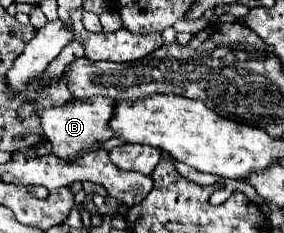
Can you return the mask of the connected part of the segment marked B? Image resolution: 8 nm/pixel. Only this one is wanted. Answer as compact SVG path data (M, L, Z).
M93 96L91 100L79 100L73 98L65 102L63 106L51 106L39 110L39 124L45 132L45 138L53 144L53 154L69 160L79 150L93 150L97 142L109 140L113 134L107 128L107 122L111 118L115 100L107 100L103 96Z

